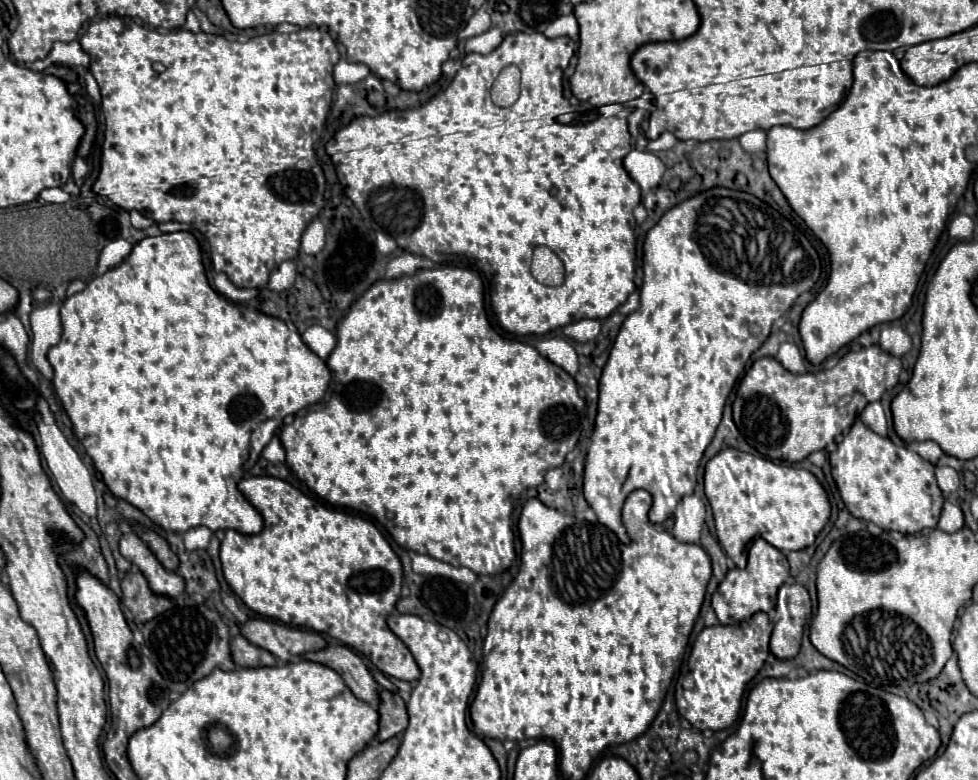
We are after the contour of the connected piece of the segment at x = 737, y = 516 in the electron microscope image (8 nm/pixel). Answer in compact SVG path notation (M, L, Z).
M735 448L721 450L717 456L713 456L707 462L705 496L713 510L717 538L721 538L719 544L739 568L741 568L741 554L747 552L751 540L763 538L781 552L803 550L815 542L817 534L825 528L831 516L831 504L829 504L827 492L809 470L787 463L777 464L768 458L741 452Z

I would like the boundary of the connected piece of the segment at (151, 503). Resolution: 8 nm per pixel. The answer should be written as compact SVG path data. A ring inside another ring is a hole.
M191 232L161 234L155 238L143 238L133 246L133 252L123 264L107 270L105 274L91 280L83 292L69 296L61 306L63 334L59 344L55 344L47 358L55 370L53 388L57 398L63 402L67 416L73 422L73 432L85 446L95 468L101 472L109 490L123 498L125 502L137 506L145 516L149 516L163 530L173 530L177 534L187 532L195 526L207 526L215 530L237 530L241 534L259 534L263 528L261 514L247 502L247 498L237 490L237 482L245 474L247 462L255 462L261 450L269 444L275 430L283 424L285 416L297 414L299 410L317 404L329 386L331 372L327 364L307 348L297 330L291 330L279 318L267 316L258 310L237 308L225 296L209 286L205 268L201 262L201 250Z

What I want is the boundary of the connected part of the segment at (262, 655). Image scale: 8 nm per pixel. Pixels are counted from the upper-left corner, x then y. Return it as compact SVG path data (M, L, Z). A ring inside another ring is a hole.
M235 636L231 640L231 658L237 666L273 666L275 664L275 656L259 646L249 644L243 636Z

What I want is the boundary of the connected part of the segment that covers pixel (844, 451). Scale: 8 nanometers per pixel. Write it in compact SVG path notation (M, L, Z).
M857 418L855 424L851 426L851 432L843 438L843 442L837 446L837 450L829 454L829 462L831 462L831 472L837 482L837 488L841 488L841 498L855 518L873 522L883 530L897 530L897 532L905 532L905 534L907 532L915 534L915 532L931 530L937 526L943 504L945 504L945 496L943 496L941 488L937 486L935 466L931 462L923 460L917 452L911 452L905 446L895 446L889 438L875 434L871 428L867 428Z

